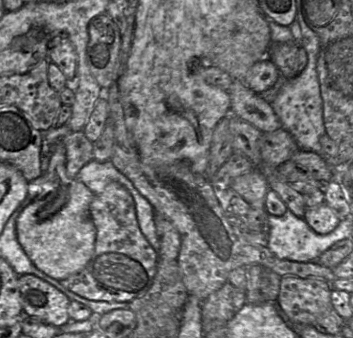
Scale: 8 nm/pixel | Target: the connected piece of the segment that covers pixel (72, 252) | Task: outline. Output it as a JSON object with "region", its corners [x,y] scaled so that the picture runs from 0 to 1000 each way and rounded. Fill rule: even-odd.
{"region":[[[173,426],[147,435],[142,482],[116,524],[113,571],[48,645],[45,695],[102,793],[173,831],[227,805],[266,746],[272,675],[252,627],[266,574],[232,538],[187,518],[187,447]]]}

